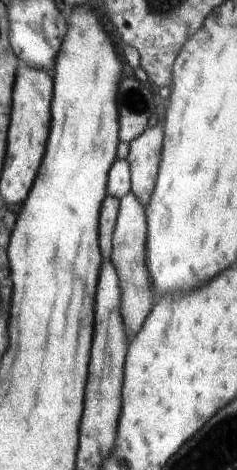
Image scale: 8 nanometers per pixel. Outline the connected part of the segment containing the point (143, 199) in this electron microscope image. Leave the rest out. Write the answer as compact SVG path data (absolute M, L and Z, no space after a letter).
M146 128L130 143L127 156L131 171L131 192L146 209L154 193L156 176L161 160L163 128Z

